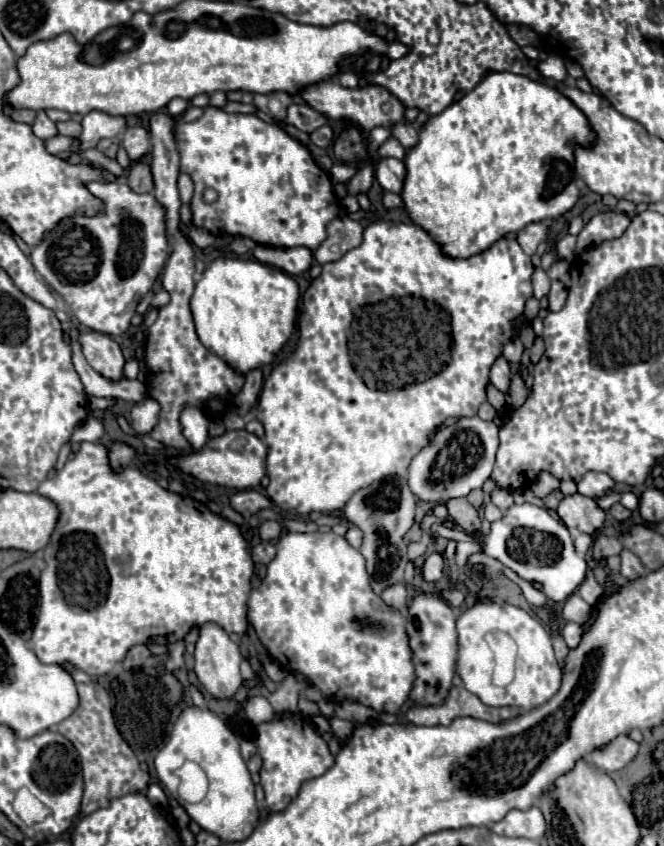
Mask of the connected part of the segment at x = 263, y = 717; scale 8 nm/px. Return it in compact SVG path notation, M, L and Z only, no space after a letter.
M249 697L243 705L243 711L249 717L249 721L255 725L273 719L273 707L265 697Z

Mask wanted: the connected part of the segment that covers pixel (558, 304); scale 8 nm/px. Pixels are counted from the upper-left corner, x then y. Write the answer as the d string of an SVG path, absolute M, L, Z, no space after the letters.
M554 280L553 283L551 283L548 294L548 310L552 312L561 310L563 305L565 305L566 299L567 289L565 289L565 285L563 285L561 281Z

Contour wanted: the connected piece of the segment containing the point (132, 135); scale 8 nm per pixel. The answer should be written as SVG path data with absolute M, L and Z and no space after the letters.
M139 125L137 127L127 127L125 133L121 135L121 143L123 143L131 161L141 161L149 153L149 147L151 147L149 133Z

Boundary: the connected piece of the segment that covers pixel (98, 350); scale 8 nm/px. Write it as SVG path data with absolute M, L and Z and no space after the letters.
M89 331L79 335L79 343L83 345L89 365L97 373L101 373L105 379L123 379L125 357L115 339L97 331Z

